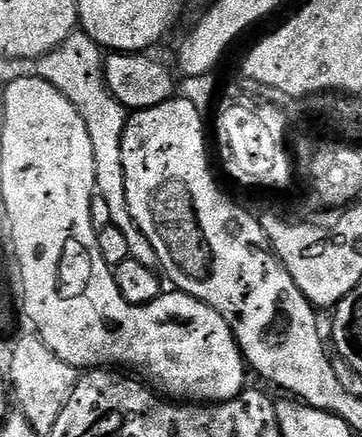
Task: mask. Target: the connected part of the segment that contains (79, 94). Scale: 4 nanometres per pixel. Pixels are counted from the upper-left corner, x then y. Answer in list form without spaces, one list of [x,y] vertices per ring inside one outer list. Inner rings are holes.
[[[83,31],[71,33],[65,41],[45,57],[39,58],[34,65],[35,76],[50,83],[82,115],[86,123],[86,131],[90,131],[90,144],[94,146],[94,175],[98,196],[106,199],[110,211],[114,215],[123,215],[123,224],[134,226],[134,215],[128,212],[126,203],[126,171],[122,171],[122,135],[126,131],[126,123],[130,111],[110,91],[104,78],[104,59],[106,53],[100,44]]]

